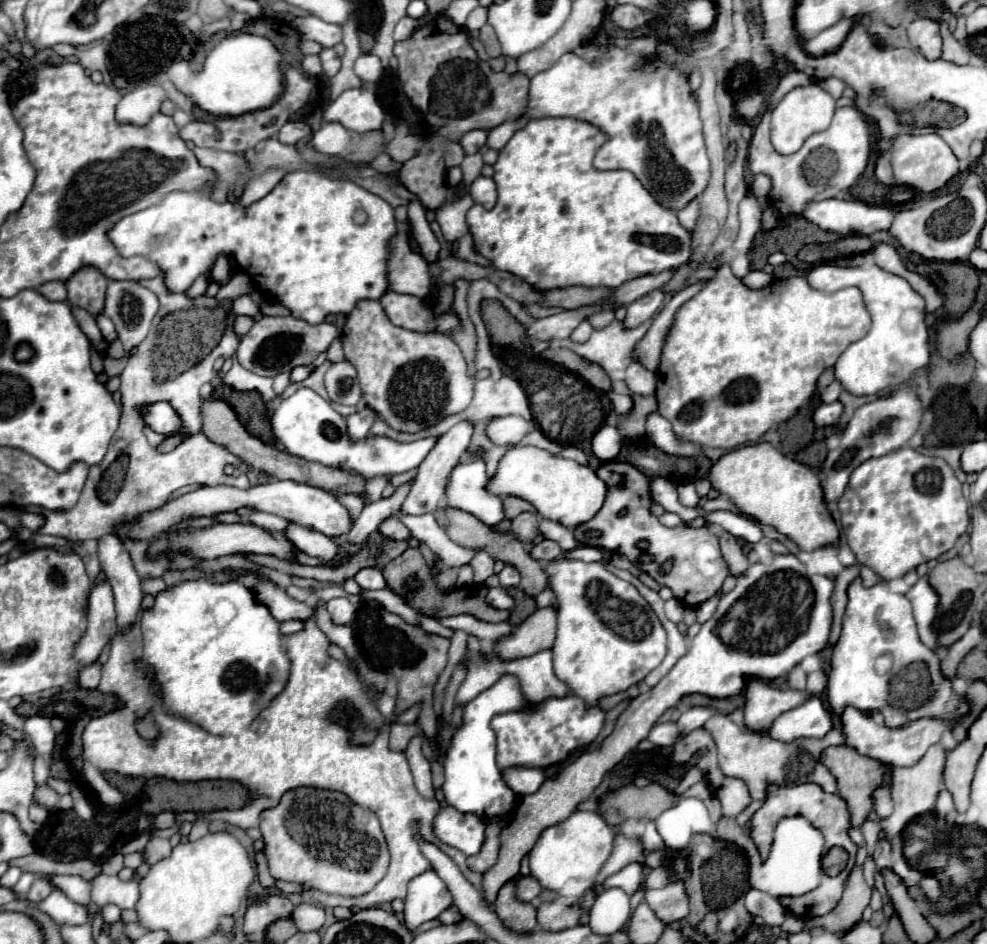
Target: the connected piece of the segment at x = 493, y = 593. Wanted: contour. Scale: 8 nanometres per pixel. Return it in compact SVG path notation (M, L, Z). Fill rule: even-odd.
M501 587L489 589L489 593L487 593L487 603L489 603L491 607L495 607L495 609L513 609L513 605L515 605L515 601L513 601L513 599L507 595L507 591L501 589Z

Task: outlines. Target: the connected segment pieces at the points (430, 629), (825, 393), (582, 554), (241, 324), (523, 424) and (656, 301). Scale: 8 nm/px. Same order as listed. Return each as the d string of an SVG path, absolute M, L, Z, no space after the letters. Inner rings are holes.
M415 611L419 621L420 627L430 634L437 634L446 638L451 638L454 630L442 627L442 625L433 617L429 617L421 613L420 611Z
M833 381L829 387L825 387L825 389L821 391L821 401L823 401L823 403L833 403L833 401L837 401L841 389L843 389L841 383L839 383L839 381Z
M575 547L567 553L567 559L579 559L579 561L603 561L603 549L597 547Z
M245 315L235 317L235 323L233 323L233 331L235 331L235 335L243 337L243 335L251 329L251 323L253 323L253 317L245 317Z
M509 415L509 417L499 417L489 421L485 427L485 435L495 443L495 445L515 445L519 443L525 435L529 435L535 429L535 423L519 415Z
M651 291L651 293L639 297L637 301L629 303L623 327L633 329L633 327L639 327L641 323L645 323L647 319L651 319L659 311L663 299L665 299L665 295L661 291Z

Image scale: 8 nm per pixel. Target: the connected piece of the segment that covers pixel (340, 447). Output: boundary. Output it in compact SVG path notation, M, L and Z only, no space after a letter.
M299 389L291 397L283 399L271 415L271 429L275 439L285 447L287 453L303 457L307 461L319 461L323 465L341 467L347 471L355 471L363 475L367 481L373 477L391 477L395 473L405 473L417 469L419 463L427 457L431 447L437 443L435 437L413 441L413 443L397 443L387 437L367 437L359 443L351 443L345 431L345 419L317 395L313 389Z

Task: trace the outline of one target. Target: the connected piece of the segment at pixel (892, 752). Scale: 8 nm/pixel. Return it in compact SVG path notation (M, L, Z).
M845 707L839 719L841 719L841 733L849 747L855 747L861 755L873 757L885 765L895 765L895 767L907 767L915 763L915 759L921 759L931 745L939 743L943 731L949 729L949 721L935 719L935 717L917 719L905 729L887 729L887 727L875 725L867 713L855 707Z

